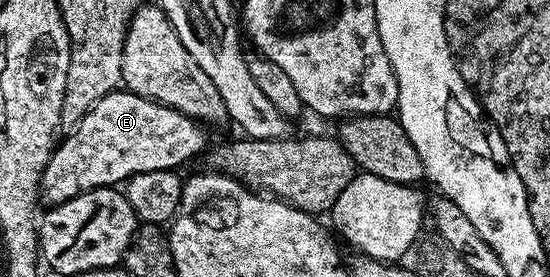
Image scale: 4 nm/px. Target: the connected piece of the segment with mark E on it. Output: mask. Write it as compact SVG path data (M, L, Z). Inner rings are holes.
M116 89L108 93L105 97L101 97L101 101L97 101L97 105L93 105L93 109L84 117L74 131L66 136L67 140L60 142L55 148L55 152L51 155L49 165L45 165L45 173L43 174L43 185L41 188L41 199L44 204L54 205L56 203L64 203L73 197L77 197L86 191L92 191L98 187L115 187L116 185L126 184L128 179L132 179L137 173L153 173L154 171L175 171L179 169L182 163L190 161L194 155L202 156L208 150L209 142L207 143L207 135L204 124L197 119L191 119L185 113L181 113L172 107L166 107L160 103L155 103L151 99L146 99L140 95L135 95L126 89Z

